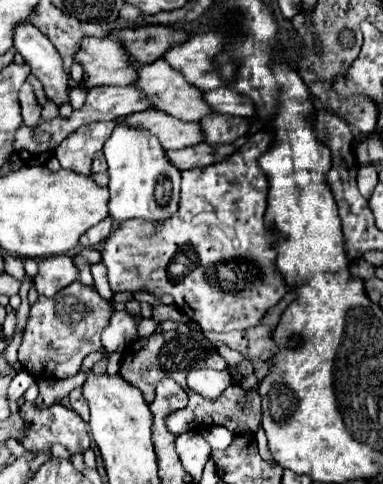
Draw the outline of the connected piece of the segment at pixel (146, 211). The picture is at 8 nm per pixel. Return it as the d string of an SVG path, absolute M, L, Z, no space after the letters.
M126 121L116 123L112 135L104 143L104 155L108 161L110 175L110 215L116 223L124 219L164 219L178 209L180 197L180 171L168 161L164 147L158 137L146 129L128 125Z

